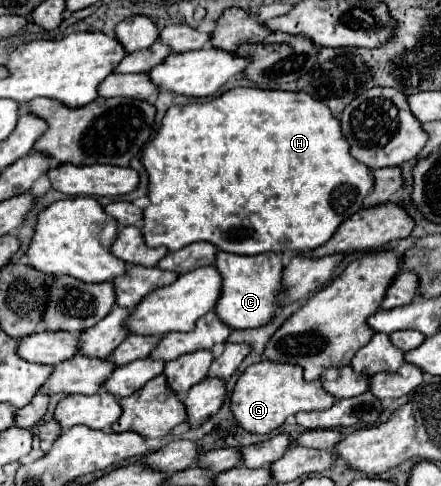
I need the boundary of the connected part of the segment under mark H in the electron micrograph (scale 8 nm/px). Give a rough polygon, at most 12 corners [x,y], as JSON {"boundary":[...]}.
{"boundary":[[306,92],[168,108],[142,234],[314,250],[368,166]]}

